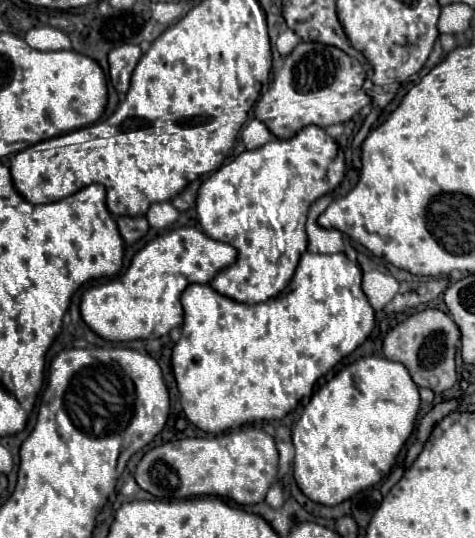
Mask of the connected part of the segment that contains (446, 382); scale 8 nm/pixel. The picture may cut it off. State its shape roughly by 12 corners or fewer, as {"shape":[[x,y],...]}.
{"shape":[[425,309],[395,325],[383,355],[417,387],[457,381],[459,329]]}

